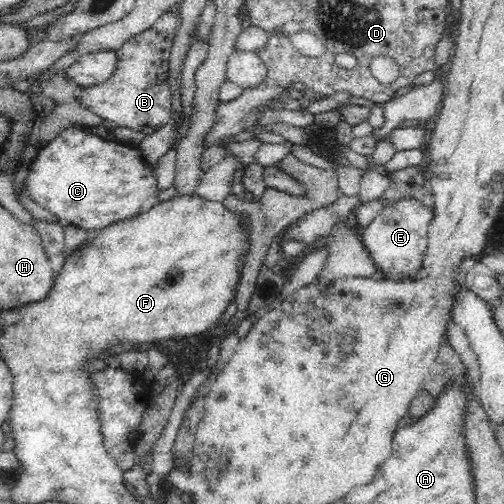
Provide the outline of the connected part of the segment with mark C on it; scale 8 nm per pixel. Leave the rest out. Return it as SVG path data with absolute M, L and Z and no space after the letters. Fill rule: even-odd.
M67 128L35 156L29 164L25 190L58 220L97 232L143 212L158 193L157 180L137 146L103 139L82 128Z

